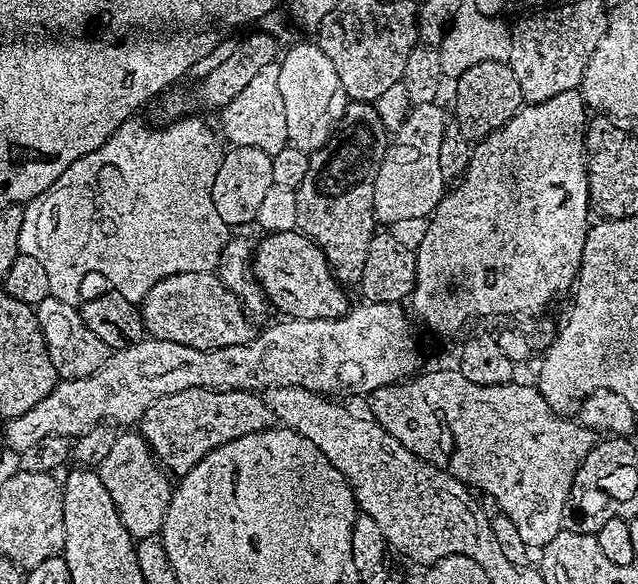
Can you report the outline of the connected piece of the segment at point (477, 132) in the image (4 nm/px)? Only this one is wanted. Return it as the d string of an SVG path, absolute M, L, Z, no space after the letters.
M505 60L478 62L475 66L468 67L456 78L456 85L458 94L454 97L452 117L467 141L471 143L481 141L489 133L508 123L508 119L512 119L512 115L516 115L524 104L520 83Z

